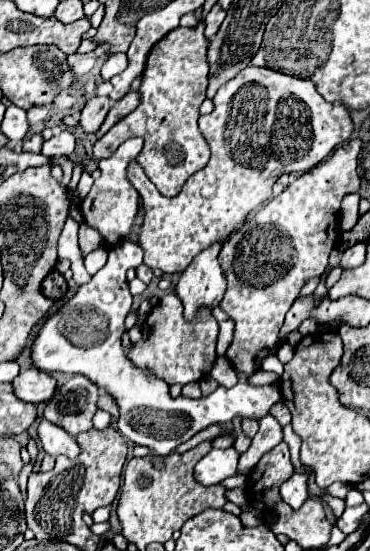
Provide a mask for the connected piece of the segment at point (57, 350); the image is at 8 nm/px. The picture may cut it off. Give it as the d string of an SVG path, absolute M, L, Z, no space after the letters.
M126 238L118 244L118 248L112 248L102 270L94 274L88 284L82 284L78 292L40 326L30 346L30 360L34 368L44 372L82 374L90 378L90 382L106 390L118 404L120 434L134 444L154 450L158 456L168 456L176 450L176 446L212 424L228 424L234 418L262 420L272 404L280 400L280 390L276 386L252 386L250 376L238 372L238 384L234 388L218 386L212 394L198 400L186 396L172 398L170 386L162 378L150 374L148 368L134 366L126 358L122 334L126 332L124 318L132 308L126 270L140 264L142 248L136 242Z

